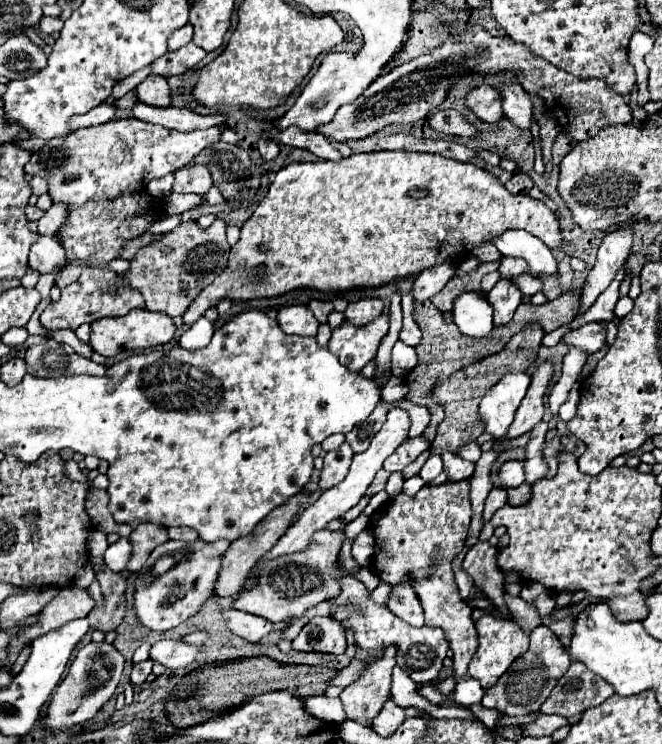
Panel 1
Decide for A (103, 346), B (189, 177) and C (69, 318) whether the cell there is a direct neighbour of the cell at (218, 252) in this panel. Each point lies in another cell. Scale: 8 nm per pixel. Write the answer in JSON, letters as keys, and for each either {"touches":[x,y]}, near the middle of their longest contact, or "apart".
{"A":{"touches":[159,311]},"B":"apart","C":{"touches":[133,289]}}

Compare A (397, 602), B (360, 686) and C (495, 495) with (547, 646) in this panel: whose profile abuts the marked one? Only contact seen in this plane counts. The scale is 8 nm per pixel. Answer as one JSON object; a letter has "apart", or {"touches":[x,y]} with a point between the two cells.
{"A":"apart","B":"apart","C":"apart"}

